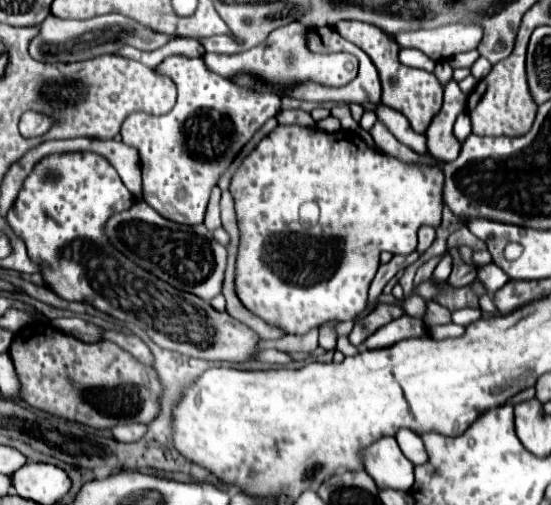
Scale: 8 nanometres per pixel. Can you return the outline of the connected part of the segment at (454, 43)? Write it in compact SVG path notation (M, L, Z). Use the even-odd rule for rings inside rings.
M447 25L433 31L401 33L399 43L429 53L433 61L440 62L460 52L476 49L482 36L483 31L479 25Z

